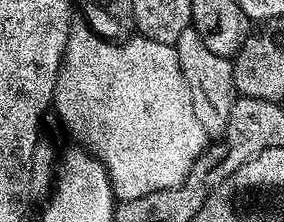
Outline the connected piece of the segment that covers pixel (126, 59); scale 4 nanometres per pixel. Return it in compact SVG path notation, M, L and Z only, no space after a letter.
M80 19L73 20L68 32L52 104L61 123L74 136L81 137L76 139L90 147L91 152L104 162L112 192L120 201L138 199L154 191L166 191L181 185L210 141L210 135L194 116L190 87L186 87L186 79L182 79L175 45L154 43L154 39L139 35L119 43L105 41Z

